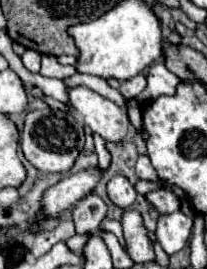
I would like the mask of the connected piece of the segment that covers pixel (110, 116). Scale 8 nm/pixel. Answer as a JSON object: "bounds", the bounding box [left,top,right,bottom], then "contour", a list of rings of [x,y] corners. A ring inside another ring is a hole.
{"bounds":[69,87,131,143],"contour":[[[87,87],[71,89],[69,99],[73,109],[85,119],[93,133],[101,135],[105,141],[123,143],[131,125],[125,109]]]}

